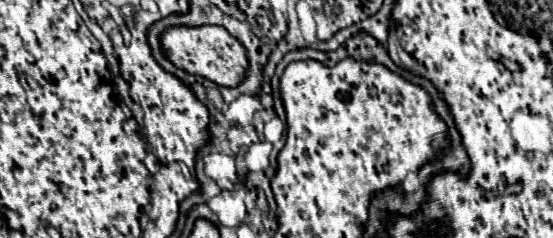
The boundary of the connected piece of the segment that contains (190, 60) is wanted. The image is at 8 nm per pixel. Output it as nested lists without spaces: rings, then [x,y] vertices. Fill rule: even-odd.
[[[204,25],[202,29],[172,27],[162,35],[162,47],[176,67],[192,75],[206,77],[220,87],[236,87],[244,79],[244,73],[248,69],[246,49],[224,27],[218,25]]]

